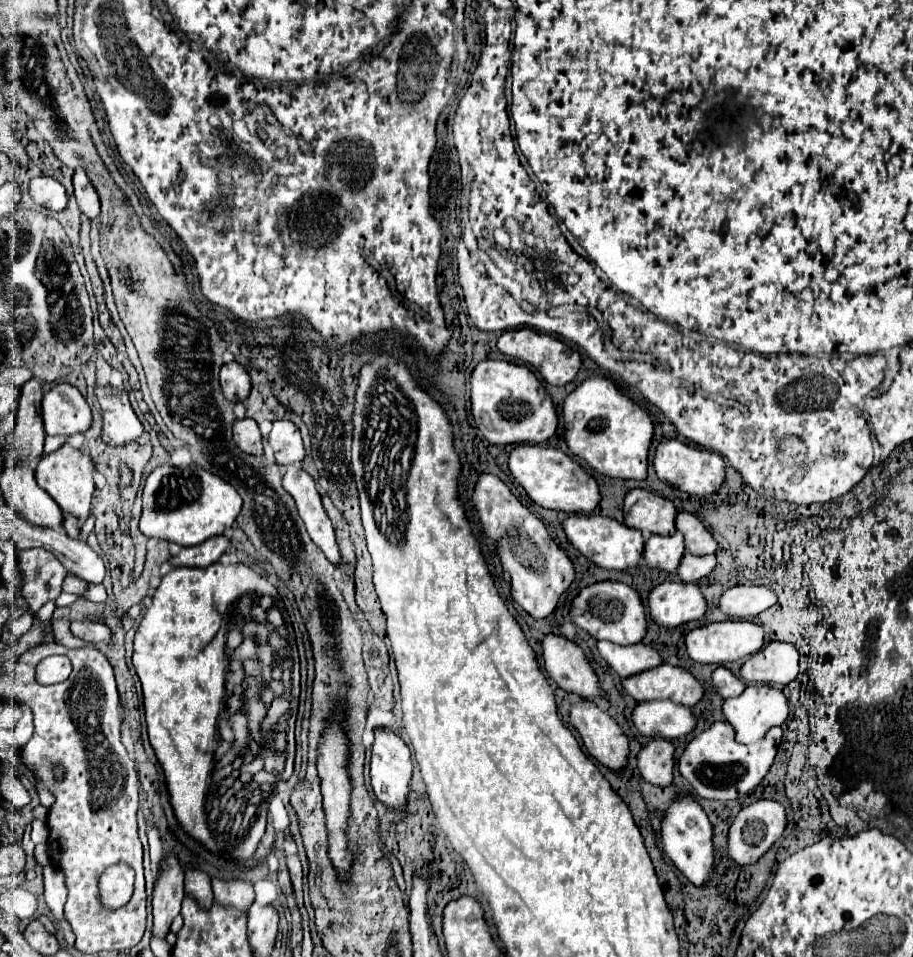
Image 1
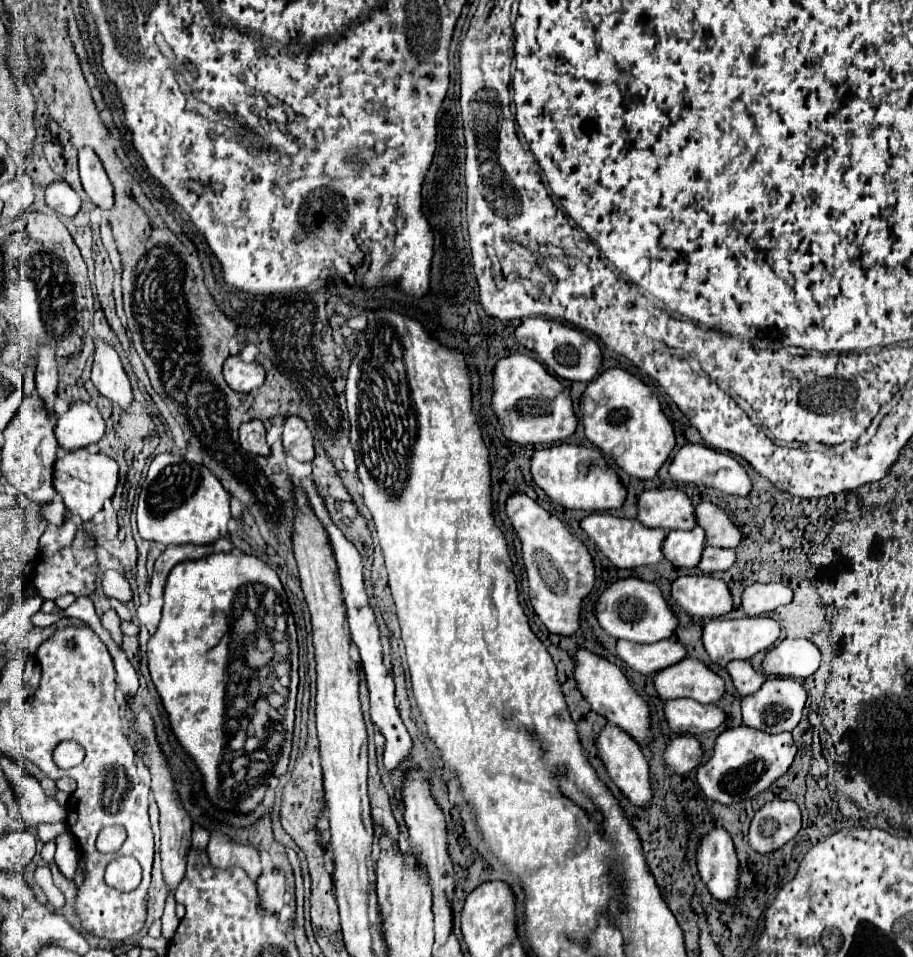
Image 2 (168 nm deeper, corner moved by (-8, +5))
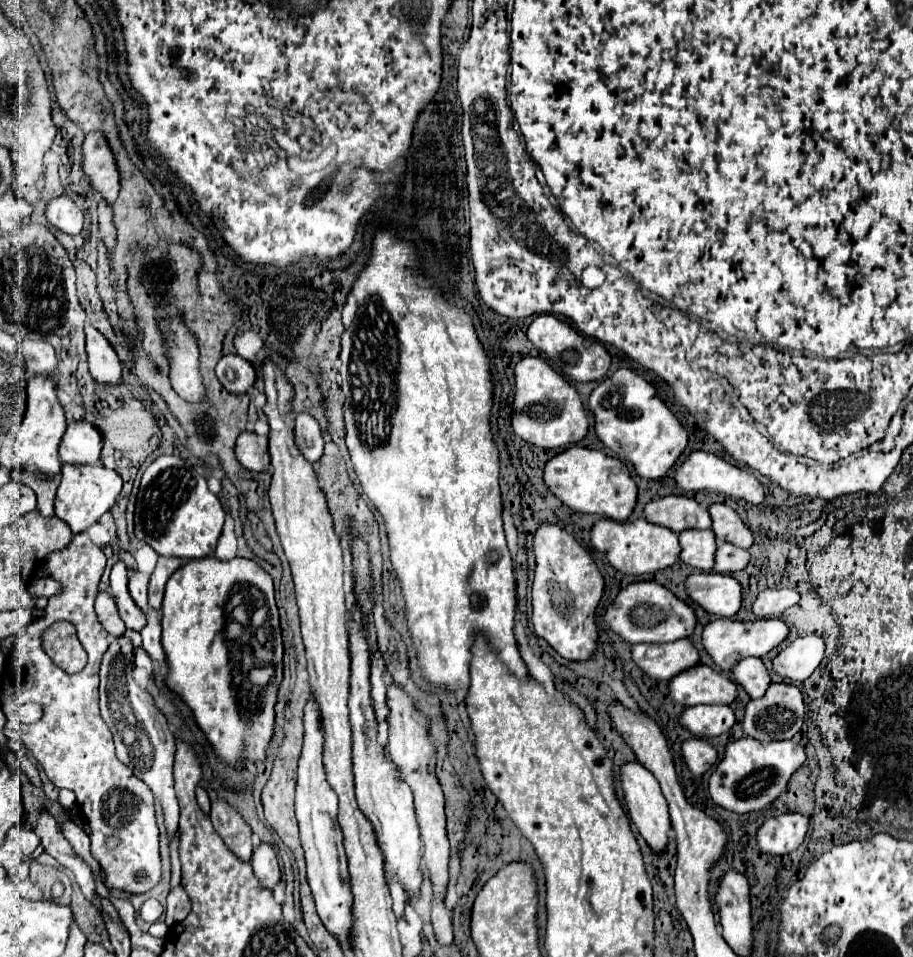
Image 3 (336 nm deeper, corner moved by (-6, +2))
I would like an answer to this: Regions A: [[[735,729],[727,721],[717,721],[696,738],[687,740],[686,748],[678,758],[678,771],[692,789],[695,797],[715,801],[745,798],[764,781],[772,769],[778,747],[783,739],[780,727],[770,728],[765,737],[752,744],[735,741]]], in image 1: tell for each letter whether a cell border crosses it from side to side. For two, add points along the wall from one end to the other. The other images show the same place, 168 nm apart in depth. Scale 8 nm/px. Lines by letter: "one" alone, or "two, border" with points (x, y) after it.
A: one

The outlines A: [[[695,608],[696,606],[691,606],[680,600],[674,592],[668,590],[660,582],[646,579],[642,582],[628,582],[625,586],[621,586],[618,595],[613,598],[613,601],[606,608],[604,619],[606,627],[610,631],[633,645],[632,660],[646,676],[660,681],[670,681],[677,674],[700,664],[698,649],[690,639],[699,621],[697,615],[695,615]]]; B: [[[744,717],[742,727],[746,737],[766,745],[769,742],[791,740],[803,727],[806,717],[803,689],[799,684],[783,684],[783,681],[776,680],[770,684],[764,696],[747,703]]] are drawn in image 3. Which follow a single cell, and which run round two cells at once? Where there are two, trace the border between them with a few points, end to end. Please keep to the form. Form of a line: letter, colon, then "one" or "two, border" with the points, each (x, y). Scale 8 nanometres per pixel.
A: two, border (689, 639), (681, 638), (658, 643), (640, 642), (633, 645)
B: one

